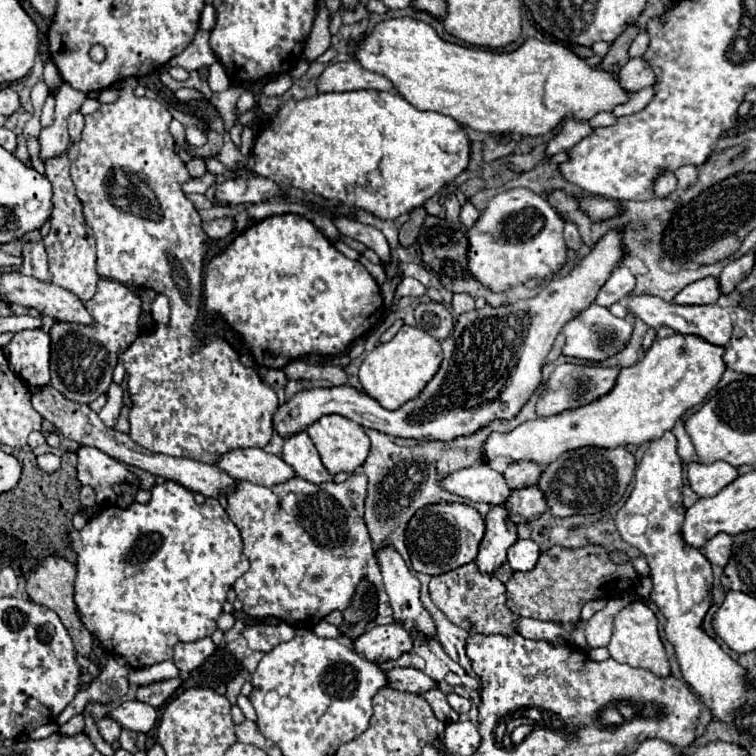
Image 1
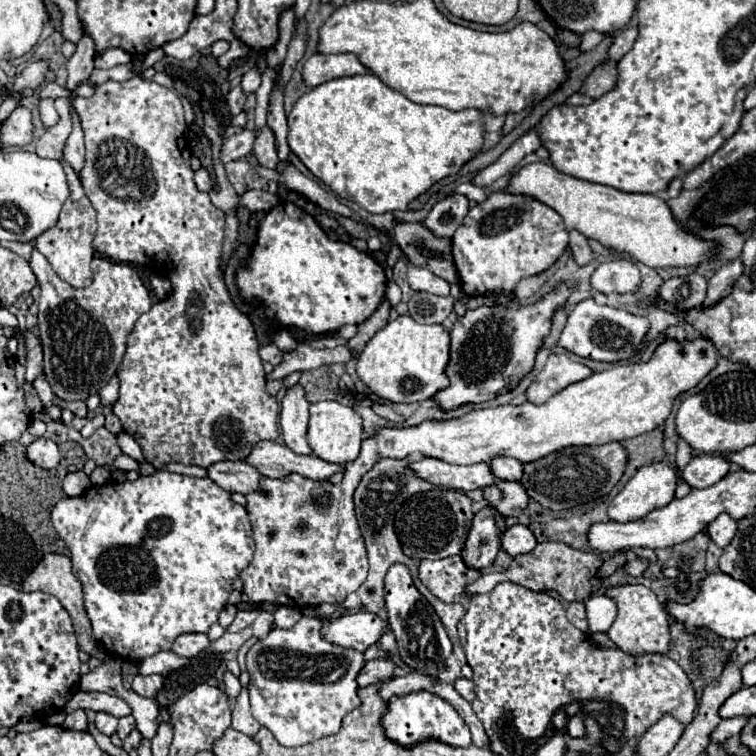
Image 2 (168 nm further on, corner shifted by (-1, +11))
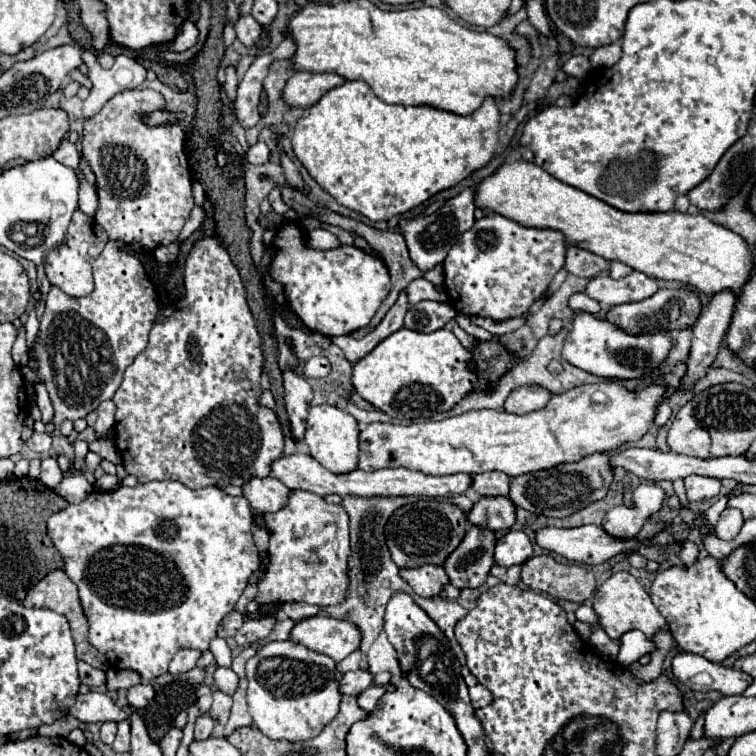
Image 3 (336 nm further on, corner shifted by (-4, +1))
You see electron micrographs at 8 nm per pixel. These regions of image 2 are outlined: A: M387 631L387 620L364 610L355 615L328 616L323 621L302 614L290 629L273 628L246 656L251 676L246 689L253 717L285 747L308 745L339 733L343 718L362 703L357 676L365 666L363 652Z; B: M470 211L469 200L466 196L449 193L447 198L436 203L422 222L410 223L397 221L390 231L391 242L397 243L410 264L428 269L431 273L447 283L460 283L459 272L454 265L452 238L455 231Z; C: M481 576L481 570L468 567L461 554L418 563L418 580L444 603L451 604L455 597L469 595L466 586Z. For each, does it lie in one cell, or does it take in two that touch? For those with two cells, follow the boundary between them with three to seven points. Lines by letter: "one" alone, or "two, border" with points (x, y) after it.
A: two, border (322, 621), (321, 632), (327, 640), (334, 644), (354, 648), (362, 653)
B: two, border (422, 222), (438, 236), (449, 236), (451, 238)
C: one

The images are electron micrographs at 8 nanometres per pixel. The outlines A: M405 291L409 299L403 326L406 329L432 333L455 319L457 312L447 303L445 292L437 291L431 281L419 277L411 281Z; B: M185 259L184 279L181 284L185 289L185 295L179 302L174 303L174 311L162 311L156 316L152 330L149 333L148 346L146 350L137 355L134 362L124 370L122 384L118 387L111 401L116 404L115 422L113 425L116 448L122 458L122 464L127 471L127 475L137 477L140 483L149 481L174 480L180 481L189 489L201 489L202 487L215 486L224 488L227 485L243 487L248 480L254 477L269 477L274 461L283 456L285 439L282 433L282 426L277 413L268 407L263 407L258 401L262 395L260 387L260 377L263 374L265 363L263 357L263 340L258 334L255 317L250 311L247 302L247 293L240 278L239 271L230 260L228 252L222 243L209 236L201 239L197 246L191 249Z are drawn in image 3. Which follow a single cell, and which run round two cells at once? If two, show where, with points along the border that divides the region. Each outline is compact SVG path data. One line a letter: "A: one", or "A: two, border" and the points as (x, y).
A: two, border (446, 302), (439, 299), (424, 299), (409, 306)
B: one

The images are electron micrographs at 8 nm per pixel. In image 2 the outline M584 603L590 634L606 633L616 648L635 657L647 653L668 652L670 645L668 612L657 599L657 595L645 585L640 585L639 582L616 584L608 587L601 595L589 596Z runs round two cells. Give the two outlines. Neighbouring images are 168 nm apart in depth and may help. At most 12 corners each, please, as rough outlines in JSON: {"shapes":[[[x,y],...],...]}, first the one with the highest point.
{"shapes":[[[639,582],[608,587],[617,618],[607,631],[635,657],[665,654],[668,612]],[[605,593],[584,603],[589,633],[607,634],[617,603]]]}

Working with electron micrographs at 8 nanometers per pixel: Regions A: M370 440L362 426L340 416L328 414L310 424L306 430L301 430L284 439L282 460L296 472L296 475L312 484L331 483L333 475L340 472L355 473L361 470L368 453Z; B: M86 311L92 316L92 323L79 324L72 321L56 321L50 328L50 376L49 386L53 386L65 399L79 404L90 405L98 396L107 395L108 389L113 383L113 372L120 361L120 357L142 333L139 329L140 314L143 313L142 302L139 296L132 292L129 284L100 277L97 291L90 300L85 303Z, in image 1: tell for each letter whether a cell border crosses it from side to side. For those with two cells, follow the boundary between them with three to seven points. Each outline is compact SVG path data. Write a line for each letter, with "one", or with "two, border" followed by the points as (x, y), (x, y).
A: two, border (306, 430), (321, 459), (322, 465), (333, 474)
B: one

